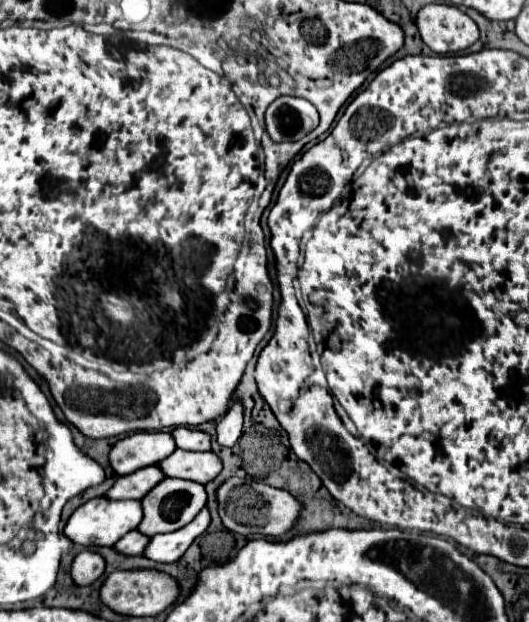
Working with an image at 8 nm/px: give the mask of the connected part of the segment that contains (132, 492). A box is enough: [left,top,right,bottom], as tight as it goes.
[104,465,164,499]

